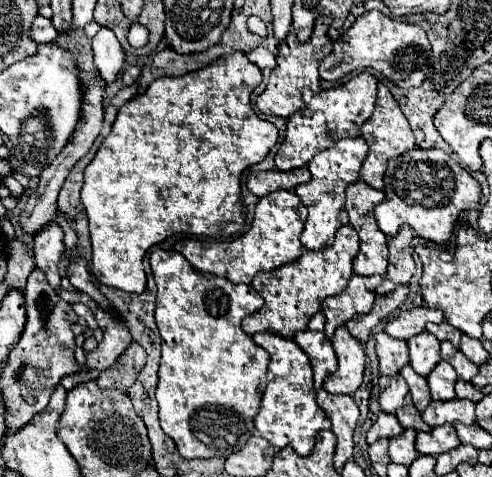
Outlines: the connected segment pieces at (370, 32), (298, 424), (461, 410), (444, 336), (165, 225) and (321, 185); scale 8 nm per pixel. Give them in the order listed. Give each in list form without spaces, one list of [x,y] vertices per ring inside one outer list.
[[[374,9],[360,15],[354,25],[346,33],[342,33],[338,41],[334,41],[330,57],[324,59],[324,63],[320,65],[320,79],[338,81],[352,71],[370,67],[388,77],[394,85],[408,89],[424,83],[430,71],[430,57],[432,49],[422,27],[394,21]]]
[[[256,333],[252,339],[270,353],[268,365],[268,385],[262,395],[260,411],[254,417],[254,425],[266,441],[274,447],[294,447],[298,455],[310,455],[314,449],[314,437],[320,429],[330,429],[330,419],[316,403],[314,389],[314,373],[308,355],[288,337],[280,337],[274,333]]]
[[[452,399],[446,403],[430,403],[426,411],[422,413],[424,423],[430,427],[438,427],[442,423],[462,423],[462,425],[472,425],[474,419],[474,403],[464,401],[464,399]]]
[[[440,323],[440,325],[426,325],[426,329],[432,333],[432,335],[436,335],[436,339],[438,341],[450,341],[454,347],[458,347],[458,343],[460,343],[460,337],[462,337],[462,331],[458,331],[458,329],[454,329],[450,323]]]
[[[234,51],[232,55],[226,57],[218,57],[214,63],[186,73],[182,77],[160,77],[156,79],[142,95],[130,99],[128,103],[124,103],[118,111],[118,117],[112,125],[112,133],[102,141],[96,157],[90,161],[90,165],[84,169],[84,187],[82,187],[82,205],[86,209],[88,221],[90,221],[90,239],[92,239],[92,273],[98,281],[122,289],[126,293],[142,293],[146,287],[146,273],[142,267],[142,259],[146,255],[146,251],[164,241],[166,237],[172,237],[176,233],[183,233],[187,236],[205,236],[212,238],[232,237],[236,235],[242,227],[244,227],[244,219],[246,219],[246,207],[240,199],[240,175],[246,167],[252,167],[260,161],[266,159],[266,155],[270,153],[270,149],[276,145],[278,141],[278,129],[270,123],[260,119],[252,105],[250,105],[250,93],[260,85],[262,81],[262,71],[258,69],[258,65],[250,63],[248,57],[242,51]]]
[[[362,137],[358,139],[342,139],[334,143],[330,149],[320,151],[314,155],[314,159],[308,163],[308,169],[312,173],[312,179],[308,183],[298,185],[294,191],[308,209],[308,219],[302,231],[302,245],[306,249],[324,249],[334,243],[334,235],[342,225],[348,225],[348,213],[344,209],[344,191],[350,183],[360,179],[360,167],[362,161],[368,155],[368,145]]]

